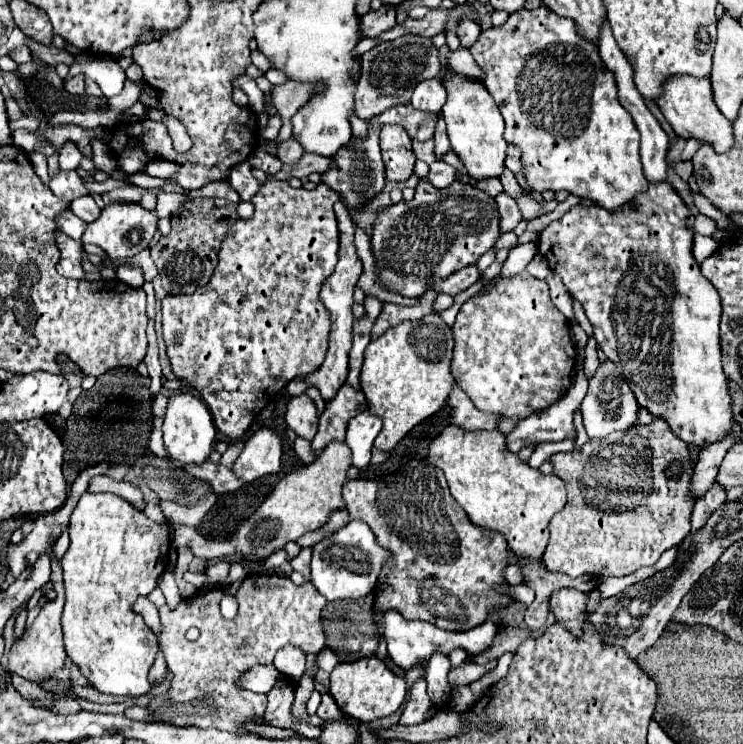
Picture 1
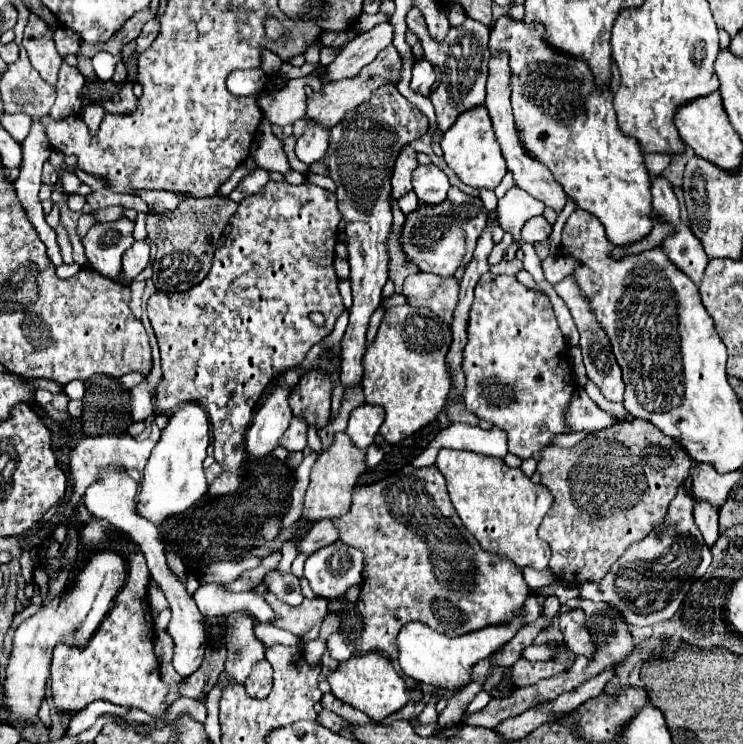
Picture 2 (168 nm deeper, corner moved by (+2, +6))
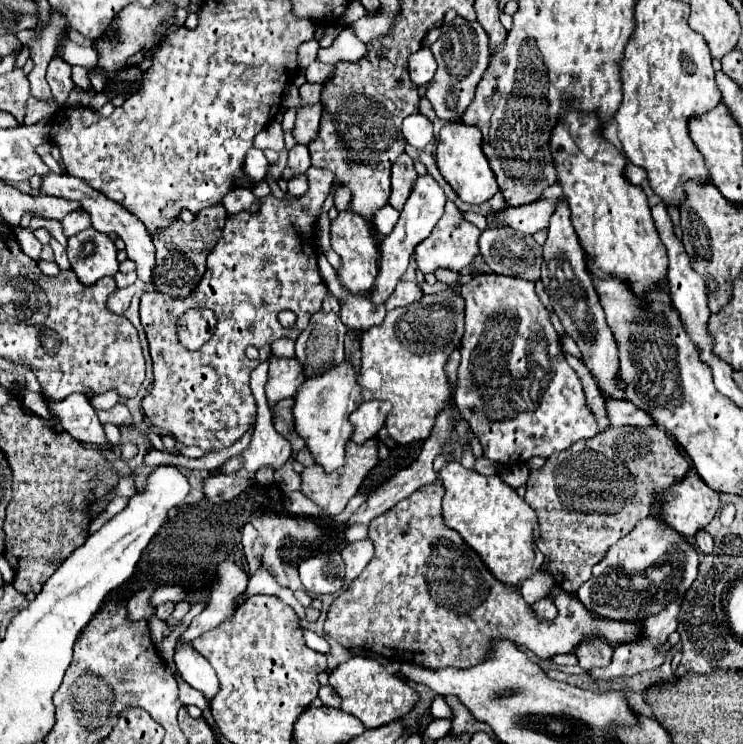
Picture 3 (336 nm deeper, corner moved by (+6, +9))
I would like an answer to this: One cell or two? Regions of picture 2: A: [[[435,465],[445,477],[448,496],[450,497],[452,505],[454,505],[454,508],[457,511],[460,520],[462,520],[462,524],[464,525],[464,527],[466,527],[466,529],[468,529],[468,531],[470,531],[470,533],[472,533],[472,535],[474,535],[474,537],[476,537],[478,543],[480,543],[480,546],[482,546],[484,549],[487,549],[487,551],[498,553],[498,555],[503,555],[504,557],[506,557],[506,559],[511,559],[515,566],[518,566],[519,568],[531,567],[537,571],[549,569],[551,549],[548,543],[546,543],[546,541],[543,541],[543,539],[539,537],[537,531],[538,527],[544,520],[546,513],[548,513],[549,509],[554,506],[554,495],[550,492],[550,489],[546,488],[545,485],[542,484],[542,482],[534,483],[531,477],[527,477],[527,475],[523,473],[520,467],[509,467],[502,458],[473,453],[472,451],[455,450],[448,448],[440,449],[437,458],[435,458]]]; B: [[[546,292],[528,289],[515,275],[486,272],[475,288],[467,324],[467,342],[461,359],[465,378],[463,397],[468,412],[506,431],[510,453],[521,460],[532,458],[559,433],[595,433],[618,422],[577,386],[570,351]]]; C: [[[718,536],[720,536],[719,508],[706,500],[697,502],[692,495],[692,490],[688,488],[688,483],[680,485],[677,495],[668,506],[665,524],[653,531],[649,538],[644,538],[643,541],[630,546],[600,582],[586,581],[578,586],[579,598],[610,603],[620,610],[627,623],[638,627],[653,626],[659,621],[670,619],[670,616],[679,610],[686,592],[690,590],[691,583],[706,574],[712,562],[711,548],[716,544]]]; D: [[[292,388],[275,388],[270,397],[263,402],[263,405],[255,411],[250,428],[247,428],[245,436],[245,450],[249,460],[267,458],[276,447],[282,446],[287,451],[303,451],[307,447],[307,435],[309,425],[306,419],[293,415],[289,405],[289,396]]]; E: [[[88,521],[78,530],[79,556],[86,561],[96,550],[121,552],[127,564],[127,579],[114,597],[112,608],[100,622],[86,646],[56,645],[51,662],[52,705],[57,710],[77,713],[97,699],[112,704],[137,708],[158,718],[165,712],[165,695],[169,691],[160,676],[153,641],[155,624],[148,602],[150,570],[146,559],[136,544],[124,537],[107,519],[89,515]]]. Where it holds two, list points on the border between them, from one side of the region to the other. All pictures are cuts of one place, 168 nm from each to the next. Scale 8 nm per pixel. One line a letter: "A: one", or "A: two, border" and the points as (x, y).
A: one
B: two, border (577, 386), (570, 395), (566, 410), (563, 413), (563, 429), (565, 431)
C: two, border (697, 502), (692, 508), (693, 520), (703, 537), (703, 541), (710, 548)
D: two, border (293, 415), (281, 435), (281, 445)
E: one

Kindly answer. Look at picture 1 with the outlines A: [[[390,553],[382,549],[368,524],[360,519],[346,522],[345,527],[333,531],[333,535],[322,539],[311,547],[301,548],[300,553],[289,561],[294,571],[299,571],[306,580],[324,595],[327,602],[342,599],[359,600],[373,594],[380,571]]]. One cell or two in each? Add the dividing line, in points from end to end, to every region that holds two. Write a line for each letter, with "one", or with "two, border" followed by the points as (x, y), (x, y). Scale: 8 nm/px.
A: two, border (313, 546), (309, 563), (309, 579)

